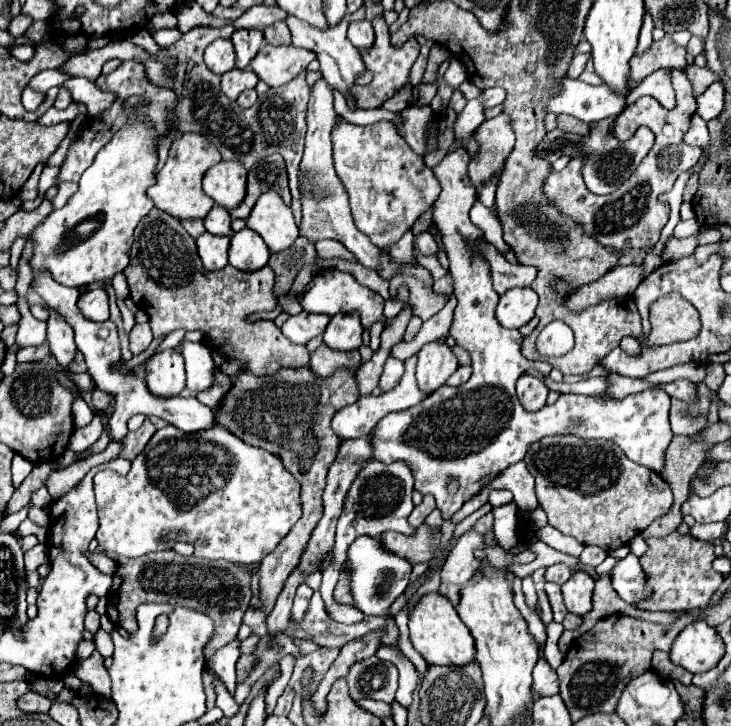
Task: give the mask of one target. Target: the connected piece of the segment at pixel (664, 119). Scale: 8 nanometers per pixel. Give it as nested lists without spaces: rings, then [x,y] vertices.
[[[673,70],[671,80],[673,80],[673,88],[677,92],[677,108],[675,110],[665,110],[655,98],[641,96],[635,104],[627,106],[617,116],[617,120],[613,124],[613,134],[617,140],[629,140],[641,124],[649,126],[655,134],[653,148],[649,150],[645,160],[637,166],[633,176],[617,188],[617,192],[613,192],[609,196],[597,196],[585,188],[585,182],[581,176],[583,156],[571,158],[569,164],[565,166],[565,170],[551,172],[545,182],[545,188],[543,188],[545,194],[551,200],[555,200],[565,214],[577,218],[583,224],[585,234],[593,236],[603,246],[611,246],[617,250],[625,250],[625,248],[639,250],[639,248],[655,246],[661,236],[663,226],[669,220],[669,202],[659,200],[659,196],[667,194],[673,188],[677,176],[681,172],[689,170],[691,166],[695,166],[703,154],[701,148],[683,144],[683,134],[689,130],[691,116],[697,110],[695,96],[691,92],[691,82],[689,82],[685,70]]]

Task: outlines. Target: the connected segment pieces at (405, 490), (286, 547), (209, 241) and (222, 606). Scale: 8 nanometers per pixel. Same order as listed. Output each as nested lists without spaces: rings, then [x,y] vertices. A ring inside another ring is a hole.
[[[371,460],[355,478],[345,504],[343,504],[343,514],[337,522],[337,536],[335,536],[335,548],[331,552],[331,562],[323,568],[323,584],[321,584],[321,596],[325,600],[325,608],[329,610],[329,614],[335,618],[335,622],[343,622],[343,624],[357,624],[365,620],[365,614],[361,610],[355,610],[351,606],[339,606],[333,604],[333,588],[337,584],[339,572],[347,562],[347,550],[353,544],[355,538],[359,536],[379,536],[385,530],[397,530],[405,536],[413,536],[417,530],[413,526],[409,526],[407,518],[413,510],[413,502],[411,502],[411,494],[413,494],[413,476],[409,472],[409,468],[401,462],[397,464],[383,464],[379,460]]]
[[[281,368],[275,376],[265,376],[265,390],[263,378],[251,376],[251,372],[239,372],[233,378],[233,384],[221,406],[217,408],[215,422],[227,428],[231,434],[239,436],[245,444],[265,448],[267,452],[279,456],[285,468],[299,480],[301,484],[301,500],[303,500],[303,516],[299,522],[289,530],[289,534],[277,544],[277,548],[261,560],[259,578],[261,578],[261,600],[267,610],[277,602],[277,596],[283,590],[283,582],[289,574],[297,568],[299,556],[303,556],[307,548],[307,540],[319,516],[323,516],[323,488],[327,484],[327,472],[339,452],[339,444],[343,442],[341,436],[331,432],[331,416],[347,404],[359,400],[359,388],[355,382],[357,368],[339,368],[327,378],[315,376],[311,368]]]
[[[205,232],[197,238],[197,252],[207,270],[221,270],[223,266],[227,266],[227,250],[229,236],[215,236]]]
[[[173,550],[163,552],[151,552],[143,554],[139,558],[123,558],[117,560],[117,556],[111,556],[111,552],[105,552],[109,558],[119,562],[115,574],[113,574],[113,586],[107,594],[107,616],[113,624],[125,628],[127,632],[137,630],[135,620],[135,608],[143,602],[165,602],[165,604],[181,604],[195,610],[201,610],[215,620],[215,636],[205,648],[205,671],[203,672],[203,690],[207,696],[207,710],[215,706],[215,678],[214,671],[208,662],[211,656],[223,648],[225,644],[233,642],[237,638],[241,620],[245,610],[249,608],[251,600],[251,572],[243,566],[229,564],[229,562],[211,562],[197,556],[179,556]]]

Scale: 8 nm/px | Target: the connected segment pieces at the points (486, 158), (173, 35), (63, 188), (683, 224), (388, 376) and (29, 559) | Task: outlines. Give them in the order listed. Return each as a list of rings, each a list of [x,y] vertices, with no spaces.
[[[499,114],[485,120],[477,132],[475,140],[481,144],[479,154],[469,162],[469,178],[473,186],[487,182],[497,168],[504,166],[515,145],[515,134],[507,114]]]
[[[177,28],[173,30],[159,30],[159,32],[151,32],[151,38],[159,44],[159,46],[169,46],[173,44],[175,40],[179,40],[179,36],[183,36]]]
[[[61,184],[61,186],[59,186],[59,194],[57,194],[55,200],[53,200],[53,206],[55,206],[55,208],[61,208],[75,192],[77,192],[77,184]]]
[[[693,218],[693,220],[681,220],[681,222],[675,226],[673,236],[677,236],[677,238],[687,238],[687,236],[697,234],[699,228],[701,228],[701,224],[699,224],[695,218]]]
[[[389,358],[389,360],[385,362],[385,370],[383,370],[379,388],[385,390],[385,392],[391,390],[391,388],[395,388],[395,384],[399,384],[401,376],[403,376],[403,362],[399,362],[399,360],[395,360],[395,358]]]
[[[37,544],[29,552],[24,553],[24,565],[25,570],[37,570],[38,567],[46,562],[48,562],[48,549],[45,544]]]

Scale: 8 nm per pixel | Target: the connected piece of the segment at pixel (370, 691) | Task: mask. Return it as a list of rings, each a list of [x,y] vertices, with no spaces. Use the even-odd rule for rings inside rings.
[[[371,656],[363,662],[357,662],[351,666],[347,684],[351,698],[371,698],[391,704],[395,700],[395,692],[399,688],[397,684],[397,668],[391,662],[383,662],[377,656]]]

